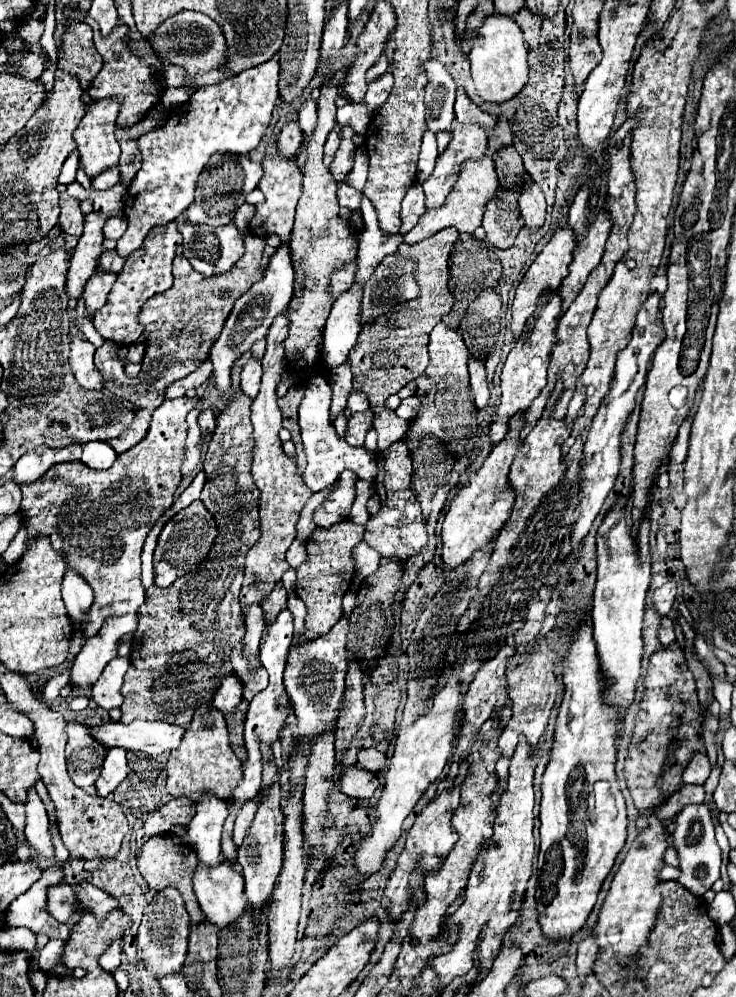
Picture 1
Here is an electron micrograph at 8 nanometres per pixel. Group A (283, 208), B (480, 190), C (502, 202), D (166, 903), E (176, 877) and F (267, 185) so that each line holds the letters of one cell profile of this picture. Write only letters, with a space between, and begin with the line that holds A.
A F
B
C
D
E

